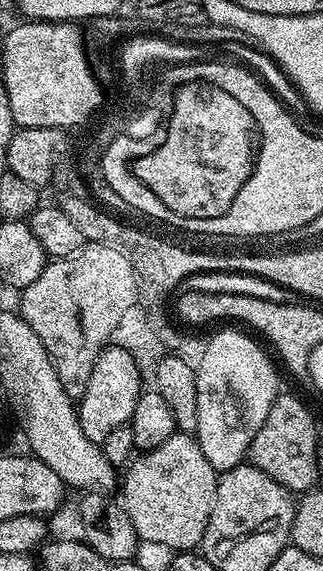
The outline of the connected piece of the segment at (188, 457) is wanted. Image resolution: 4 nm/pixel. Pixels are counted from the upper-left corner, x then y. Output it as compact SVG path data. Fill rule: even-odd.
M177 430L168 440L161 442L161 446L136 455L122 473L121 488L122 484L121 503L129 514L129 519L133 521L133 530L137 530L140 541L147 543L148 540L149 543L160 544L163 548L175 548L171 550L176 553L190 552L202 545L203 535L209 526L209 514L213 510L219 476L213 466L209 466L205 454L201 454L199 441L192 433Z

